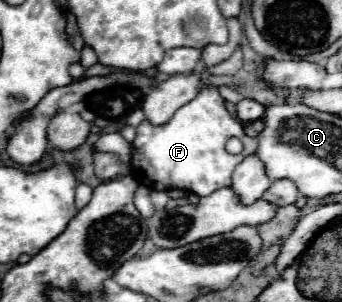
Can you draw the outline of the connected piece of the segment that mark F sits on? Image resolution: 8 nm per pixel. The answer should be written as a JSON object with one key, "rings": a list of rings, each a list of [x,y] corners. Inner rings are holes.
{"rings":[[[204,87],[190,103],[180,107],[170,123],[150,125],[142,121],[136,129],[132,143],[132,175],[140,185],[150,189],[182,189],[206,197],[222,187],[230,185],[234,167],[256,151],[256,139],[244,135],[242,125],[230,117],[224,99],[216,87]],[[230,137],[238,137],[244,143],[244,151],[230,155],[224,145]]]}

